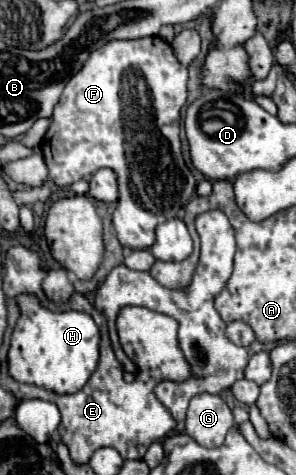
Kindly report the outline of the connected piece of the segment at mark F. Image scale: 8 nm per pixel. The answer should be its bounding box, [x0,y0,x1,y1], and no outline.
[42,36,196,250]

